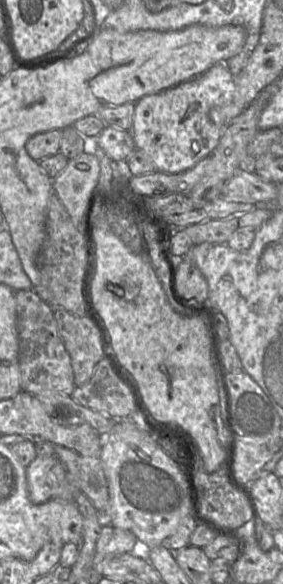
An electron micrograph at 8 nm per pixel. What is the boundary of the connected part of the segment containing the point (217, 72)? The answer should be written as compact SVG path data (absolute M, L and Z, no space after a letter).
M220 63L191 81L161 93L143 97L135 103L131 129L136 149L144 151L151 158L158 172L178 174L193 168L215 150L223 133L223 128L218 127L210 119L211 109L227 106L234 99L235 93L236 78L224 63Z

